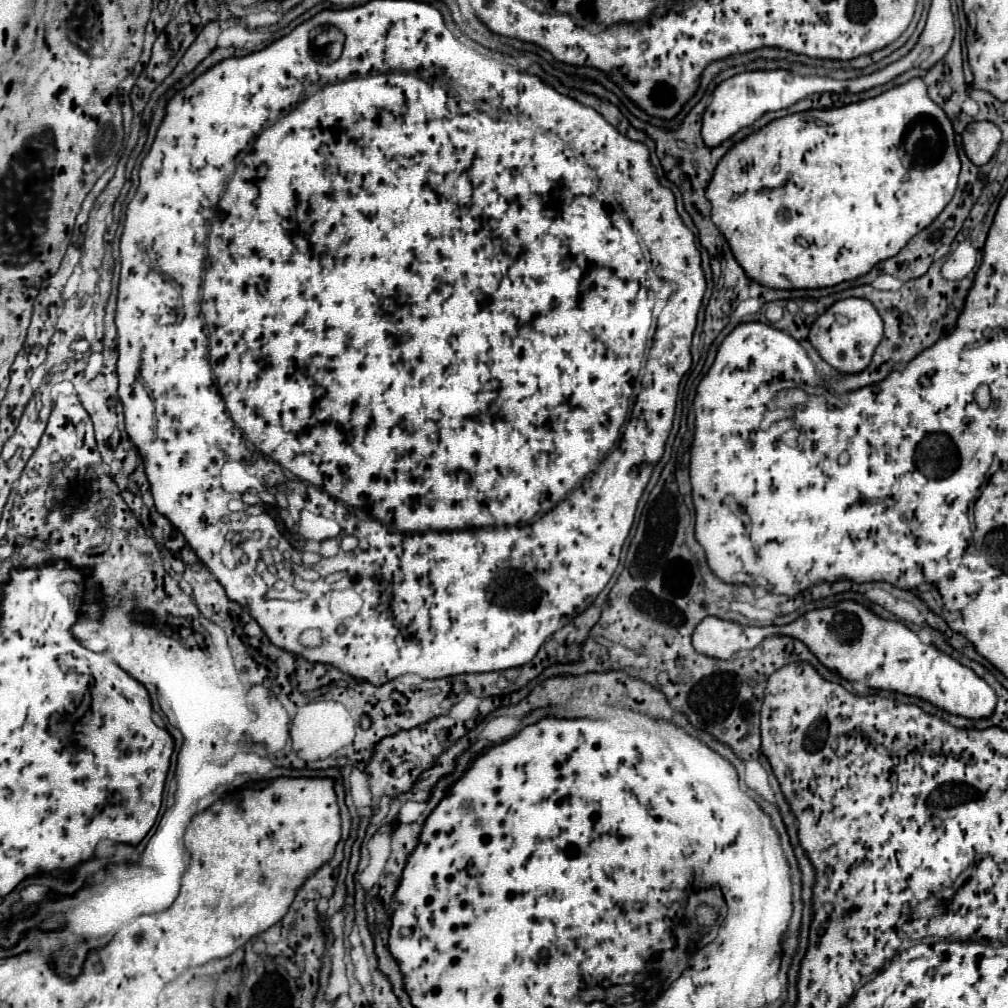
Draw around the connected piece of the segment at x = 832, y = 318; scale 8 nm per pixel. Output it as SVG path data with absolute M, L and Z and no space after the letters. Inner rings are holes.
M849 297L833 303L823 315L819 315L813 321L813 329L809 329L809 341L817 349L817 353L821 353L821 357L831 367L843 373L863 371L869 365L881 337L883 337L883 321L875 305L859 297Z

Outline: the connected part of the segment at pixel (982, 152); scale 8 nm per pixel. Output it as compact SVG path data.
M973 121L963 131L963 145L967 157L975 165L985 165L993 157L993 153L999 149L1001 143L1001 131L997 125L989 121Z

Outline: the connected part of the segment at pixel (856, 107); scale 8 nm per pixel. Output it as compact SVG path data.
M915 77L903 85L887 89L885 93L859 103L849 103L831 109L801 111L771 121L757 133L751 133L743 141L735 143L729 149L729 153L725 153L725 157L717 163L717 169L713 173L705 197L713 205L711 221L725 235L733 255L737 257L737 263L745 269L745 273L751 279L773 289L819 289L819 287L833 287L843 281L857 279L869 273L871 267L877 265L879 261L895 257L905 247L905 243L911 237L915 237L919 231L929 227L937 219L937 215L945 209L945 205L951 201L957 189L959 171L961 171L961 161L953 139L953 125L945 115L945 111L935 101L931 101L925 83L919 77Z

